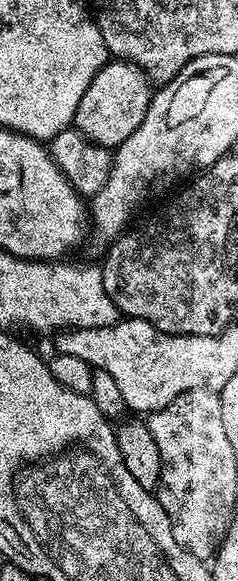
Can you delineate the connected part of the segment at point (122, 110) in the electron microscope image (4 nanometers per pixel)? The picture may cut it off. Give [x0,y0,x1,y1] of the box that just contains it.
[72,59,154,150]

